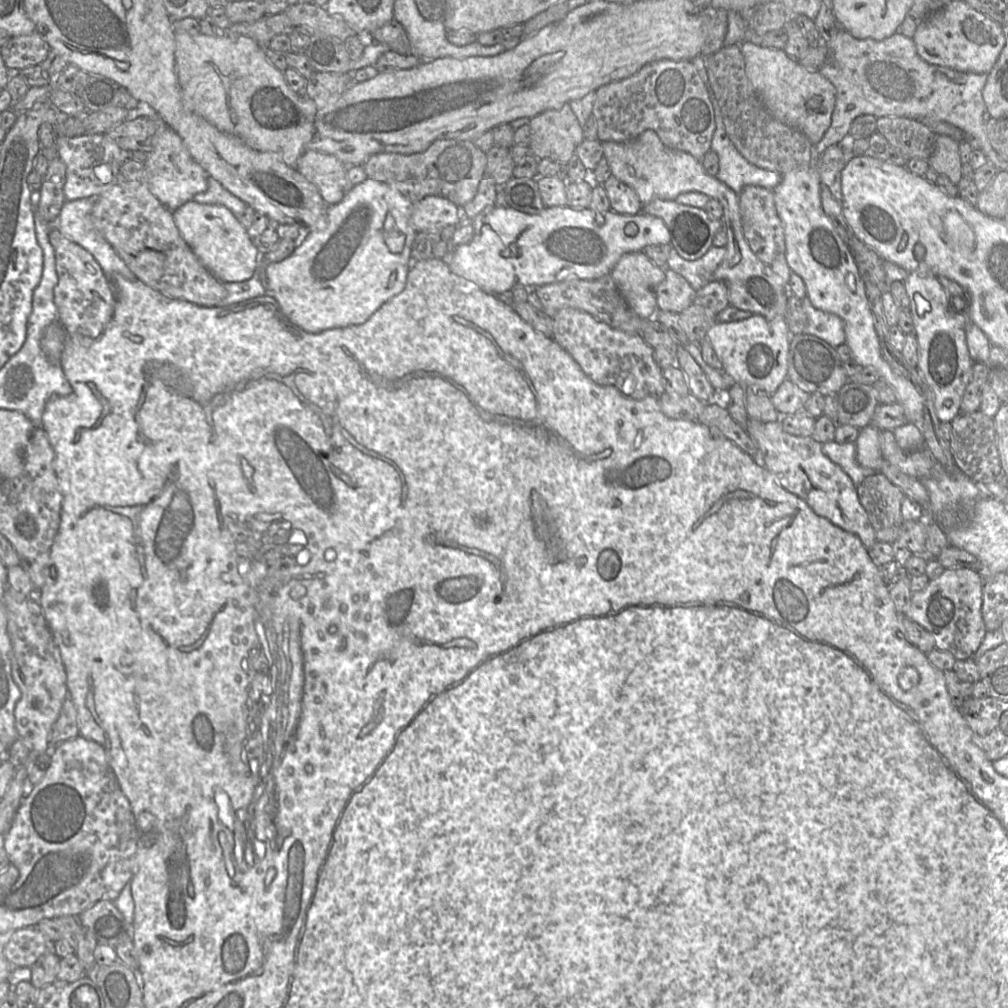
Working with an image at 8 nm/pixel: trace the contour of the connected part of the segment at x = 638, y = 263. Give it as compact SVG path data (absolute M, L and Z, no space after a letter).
M636 251L624 254L610 274L637 316L649 319L656 315L656 289L665 278L665 268L655 265L643 251Z

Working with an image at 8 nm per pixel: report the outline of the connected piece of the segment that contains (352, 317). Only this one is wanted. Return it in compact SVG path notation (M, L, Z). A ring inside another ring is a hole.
M367 178L362 183L355 185L339 203L328 206L323 227L311 230L301 245L289 257L280 262L267 265L266 276L269 292L266 291L266 294L270 294L277 301L289 322L310 334L318 334L331 329L357 326L365 323L382 305L401 293L405 288L407 275L412 264L412 246L417 235L412 221L413 208L414 204L398 190L379 181Z

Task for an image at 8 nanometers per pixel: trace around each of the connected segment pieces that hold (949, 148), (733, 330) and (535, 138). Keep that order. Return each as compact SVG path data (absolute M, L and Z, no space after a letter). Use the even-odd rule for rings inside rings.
M937 135L932 155L928 159L930 168L940 175L946 175L952 183L962 179L962 167L959 142L947 135Z
M761 315L733 322L715 321L706 335L723 365L724 371L737 384L753 386L772 395L787 379L791 334L785 317L766 319Z
M569 103L530 118L528 125L528 147L538 160L549 158L566 164L584 139L582 124Z

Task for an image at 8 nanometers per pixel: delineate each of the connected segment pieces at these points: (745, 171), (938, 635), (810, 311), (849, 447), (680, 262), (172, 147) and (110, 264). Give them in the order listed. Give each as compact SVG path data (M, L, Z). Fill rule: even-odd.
M710 91L708 95L715 116L715 131L710 150L717 153L719 159L716 178L737 194L749 185L774 189L780 183L782 175L755 166L740 154L726 133L720 106L714 92Z
M947 568L912 596L905 617L920 624L935 639L935 648L950 652L956 660L973 657L981 645L987 628L982 615L984 579L979 571L968 568Z
M804 298L801 302L806 314L804 334L818 337L833 348L845 343L844 324L838 316L814 308L807 298Z
M835 441L826 442L822 444L822 451L849 475L856 486L867 476L876 473L876 471L862 467L857 462L854 443L839 444Z
M712 246L702 257L689 261L671 248L665 268L684 277L695 291L714 280L714 272L727 254L725 247Z
M140 105L132 111L139 111L140 114L149 116L157 125L157 131L153 137L153 149L146 153L144 166L151 193L172 214L186 202L193 201L195 195L205 192L210 176L192 158L181 137L150 108Z
M96 197L66 200L53 227L91 253L110 280L114 275L137 279L93 223L92 208Z

